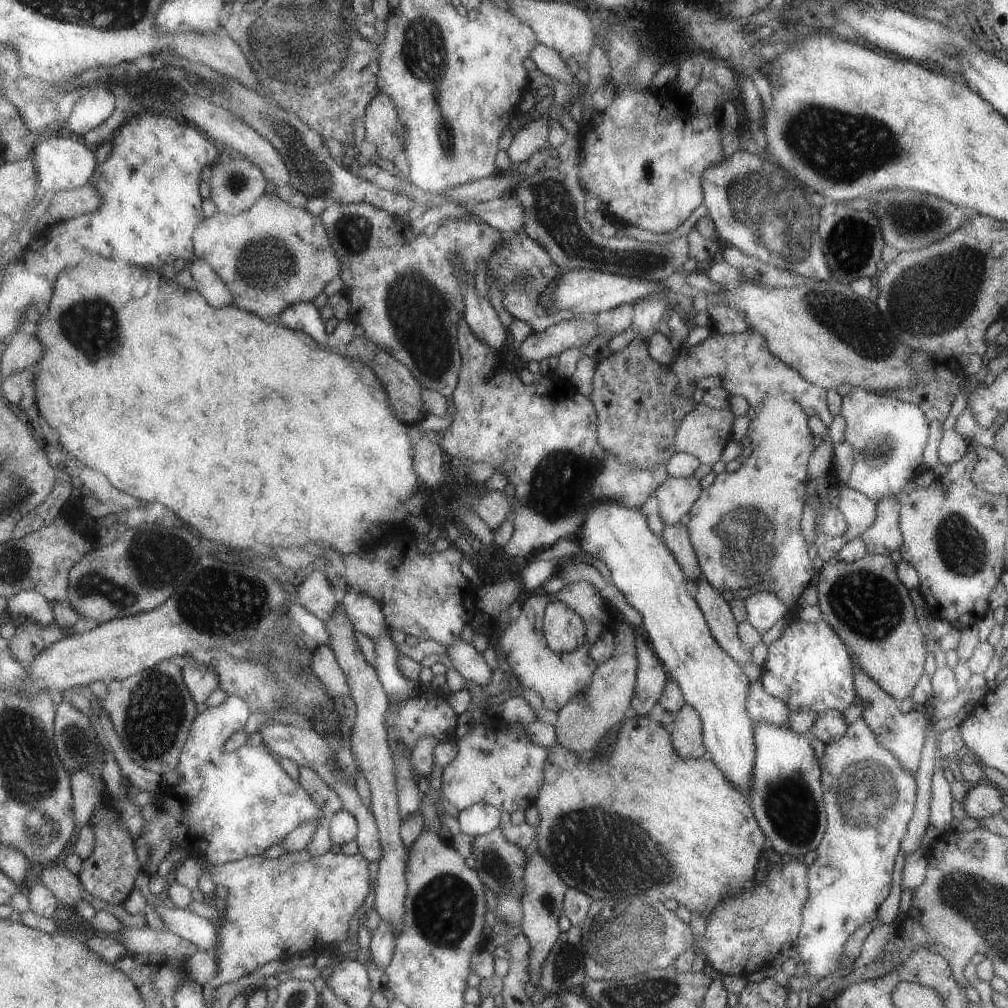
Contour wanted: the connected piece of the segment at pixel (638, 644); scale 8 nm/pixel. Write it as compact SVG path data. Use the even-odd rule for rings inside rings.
M637 631L635 635L635 651L638 670L630 710L634 712L632 716L646 717L650 709L659 702L669 676L642 631Z

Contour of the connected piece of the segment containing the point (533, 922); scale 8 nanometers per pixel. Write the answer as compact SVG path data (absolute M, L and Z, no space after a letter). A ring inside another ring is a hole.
M538 850L528 855L523 883L525 887L521 896L521 930L530 943L529 981L536 986L541 977L541 966L561 933L558 918L563 914L563 896L568 886Z

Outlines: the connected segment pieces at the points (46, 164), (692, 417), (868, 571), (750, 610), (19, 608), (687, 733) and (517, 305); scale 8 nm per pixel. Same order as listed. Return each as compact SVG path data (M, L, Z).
M63 130L41 139L33 157L39 170L40 194L80 188L91 182L100 166L95 148L82 144L75 135Z
M700 402L682 419L677 434L674 435L671 447L676 453L687 452L697 456L702 464L713 465L720 461L720 456L724 447L730 441L730 431L732 430L734 416L729 409L711 409Z
M870 555L851 563L837 558L830 559L817 571L815 583L818 588L818 608L821 618L826 621L850 650L854 660L862 670L873 678L884 692L893 696L900 703L913 693L920 677L926 672L926 642L922 624L918 623L914 604L909 590L902 584L899 566L888 555Z
M758 591L744 600L745 617L761 635L770 630L788 610L785 604L772 592Z
M24 591L11 598L7 611L12 614L12 617L26 614L29 619L45 625L56 623L57 606L38 591Z
M685 704L675 713L674 726L669 731L674 748L682 758L697 759L707 751L700 715L690 705Z
M512 289L508 296L503 298L503 306L514 318L519 318L530 324L534 332L548 328L564 319L572 319L574 315L569 310L560 309L552 313L542 314L538 310L538 302L530 294L523 294L518 289Z

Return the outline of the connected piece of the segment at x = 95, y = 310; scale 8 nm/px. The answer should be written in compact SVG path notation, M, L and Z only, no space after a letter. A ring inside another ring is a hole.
M94 255L89 256L88 259L84 259L84 262L78 268L71 269L70 272L63 272L60 280L57 282L57 287L52 302L46 310L47 312L41 312L40 321L36 324L37 328L34 336L38 337L42 341L44 348L46 348L44 358L40 360L40 364L33 367L34 372L36 372L36 376L34 376L36 378L36 390L38 390L36 392L38 394L36 398L38 398L38 404L40 404L42 416L60 432L62 444L64 444L64 448L72 456L76 456L78 460L82 460L86 466L106 474L116 488L127 493L133 500L142 499L146 500L149 504L162 502L162 504L170 506L188 524L192 524L194 528L198 528L204 536L208 536L212 540L218 540L218 542L224 542L224 544L236 550L252 550L252 548L256 548L260 544L260 546L270 546L276 552L276 548L304 548L312 540L316 544L330 544L330 546L338 548L341 553L346 552L346 548L350 548L348 550L348 554L350 554L350 552L358 552L364 546L362 544L362 536L368 534L368 532L372 532L372 522L406 520L408 518L410 512L408 512L406 502L412 496L416 496L418 489L422 487L422 480L418 476L417 464L415 463L415 444L410 434L410 425L395 415L393 401L390 398L388 389L377 373L377 370L374 370L374 367L366 364L363 360L334 352L330 347L320 344L307 332L284 328L284 326L276 324L276 321L268 322L268 320L256 316L256 314L252 316L252 312L240 310L240 308L236 308L237 305L226 306L226 308L214 308L198 288L187 289L177 284L174 279L169 279L157 270L144 270L140 266L126 266L126 264L126 262L118 262L105 256ZM144 280L146 280L146 290L136 290L136 288L140 288L138 284L144 282Z

